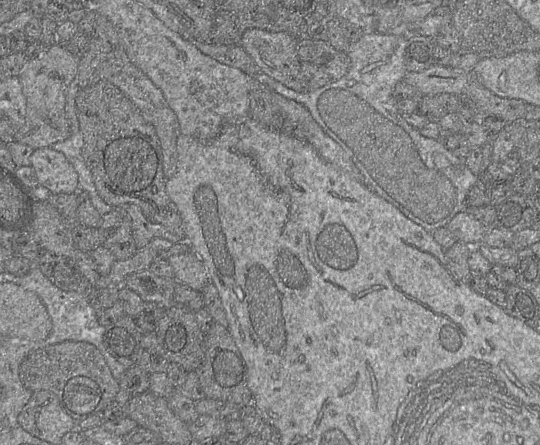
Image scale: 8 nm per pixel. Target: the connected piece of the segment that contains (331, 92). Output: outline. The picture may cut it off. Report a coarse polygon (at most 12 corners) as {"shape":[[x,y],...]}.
{"shape":[[363,31],[304,105],[369,188],[427,231],[478,183],[392,91],[406,37]]}

